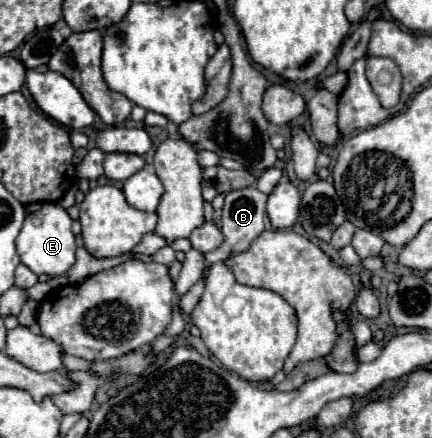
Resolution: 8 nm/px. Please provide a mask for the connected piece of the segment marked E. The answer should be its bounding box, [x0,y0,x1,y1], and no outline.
[17,202,75,276]

